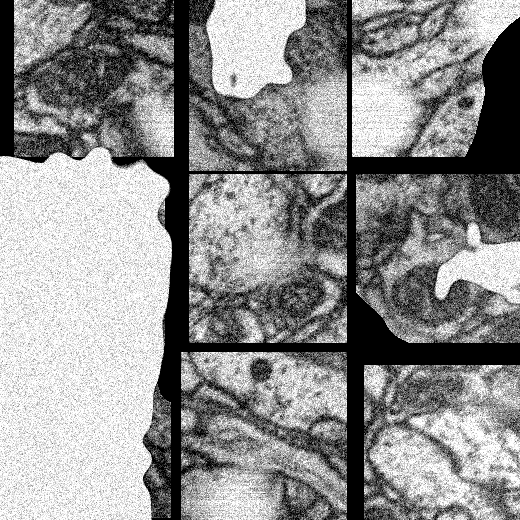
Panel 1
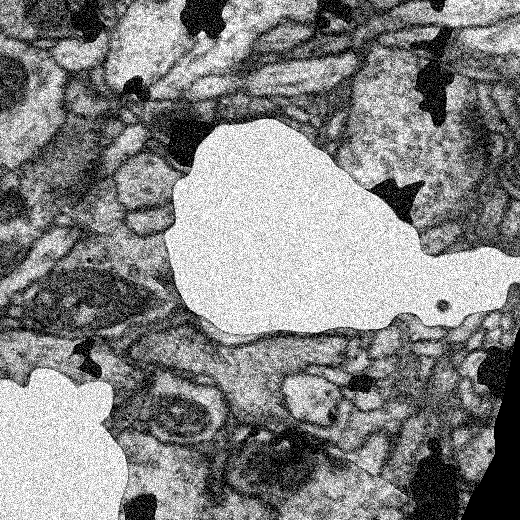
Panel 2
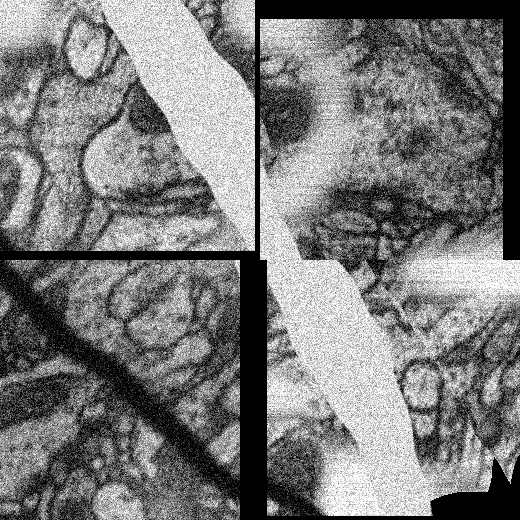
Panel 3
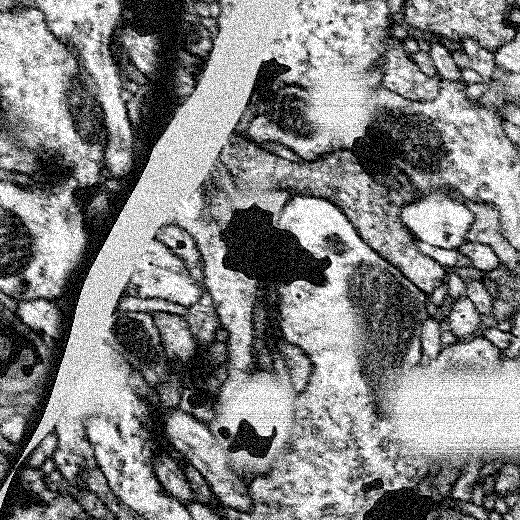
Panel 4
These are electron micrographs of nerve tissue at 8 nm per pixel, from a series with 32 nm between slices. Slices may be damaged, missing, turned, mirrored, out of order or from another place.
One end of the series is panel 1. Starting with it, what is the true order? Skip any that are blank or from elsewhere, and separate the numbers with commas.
1, 4, 2, 3

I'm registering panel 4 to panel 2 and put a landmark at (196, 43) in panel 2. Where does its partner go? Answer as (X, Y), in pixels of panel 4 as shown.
(104, 415)

